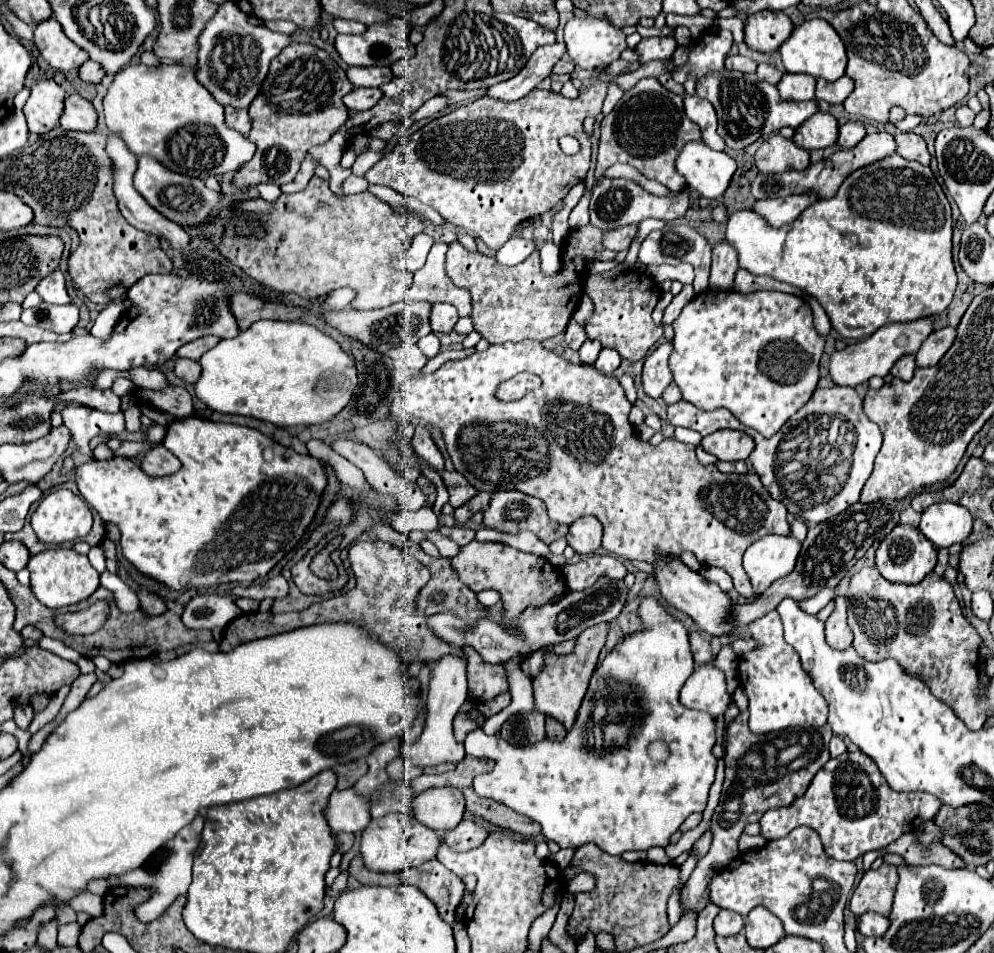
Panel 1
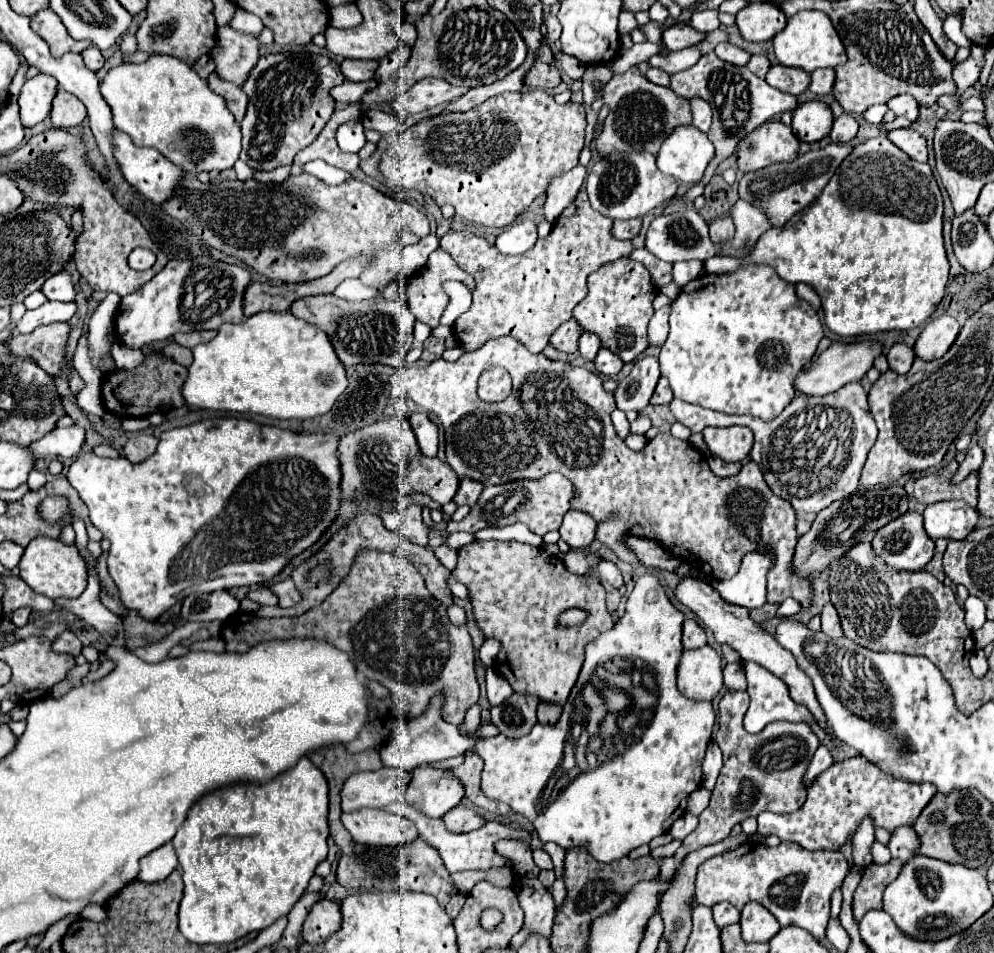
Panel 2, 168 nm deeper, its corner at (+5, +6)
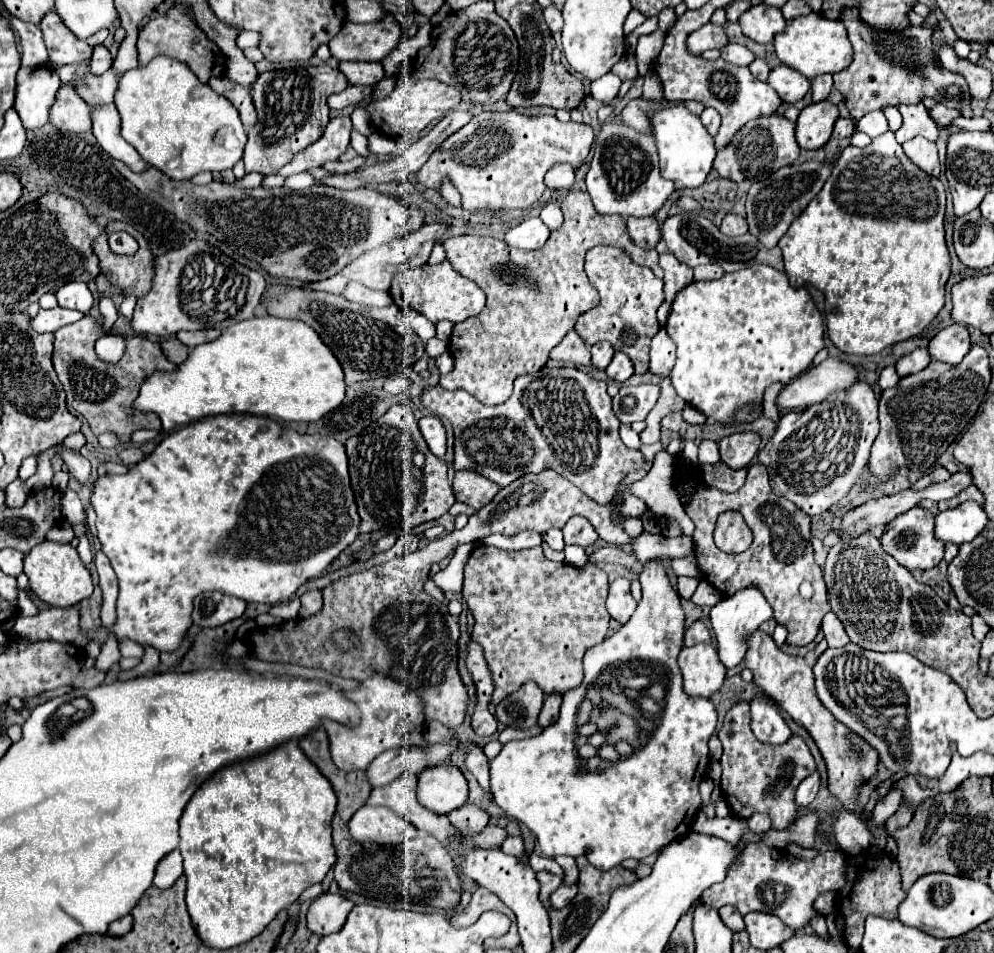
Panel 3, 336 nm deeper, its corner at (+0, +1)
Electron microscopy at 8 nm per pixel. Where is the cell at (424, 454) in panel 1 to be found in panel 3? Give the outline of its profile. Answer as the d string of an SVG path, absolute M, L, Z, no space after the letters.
M425 415L419 419L419 429L431 449L433 455L443 457L445 455L445 427L435 415Z

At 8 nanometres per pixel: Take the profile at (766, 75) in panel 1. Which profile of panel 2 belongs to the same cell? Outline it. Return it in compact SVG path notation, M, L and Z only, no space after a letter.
M760 54L760 56L752 56L746 66L748 66L756 76L766 78L766 74L768 74L768 70L770 70L770 60L768 60L764 54Z

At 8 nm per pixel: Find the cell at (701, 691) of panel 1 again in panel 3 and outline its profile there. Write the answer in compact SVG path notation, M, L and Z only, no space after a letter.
M709 643L683 647L679 653L679 667L687 695L709 697L723 685L725 667L719 663L715 647Z

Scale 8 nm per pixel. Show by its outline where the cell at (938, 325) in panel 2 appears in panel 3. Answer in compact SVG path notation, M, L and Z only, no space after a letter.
M949 325L929 341L929 353L935 361L957 365L971 347L969 331L963 325Z

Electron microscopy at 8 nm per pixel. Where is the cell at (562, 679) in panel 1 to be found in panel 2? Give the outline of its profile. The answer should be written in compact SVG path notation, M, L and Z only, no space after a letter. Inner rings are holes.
M474 540L458 550L458 564L452 570L452 576L470 590L470 600L474 606L474 618L482 628L484 636L496 638L502 642L502 650L494 660L494 668L510 682L514 692L532 694L548 704L564 704L572 686L578 680L584 648L596 640L602 632L608 632L614 622L604 602L604 588L596 578L582 580L566 570L562 558L550 556L542 548L534 548L522 542L498 542L498 540ZM566 608L584 608L590 612L588 620L576 628L556 628L558 614Z

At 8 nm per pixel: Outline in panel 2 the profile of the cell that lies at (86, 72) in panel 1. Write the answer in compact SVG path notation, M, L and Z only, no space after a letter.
M90 46L82 52L82 58L84 58L84 64L92 70L92 72L98 72L102 66L104 66L104 56L102 52L96 48L96 46Z

